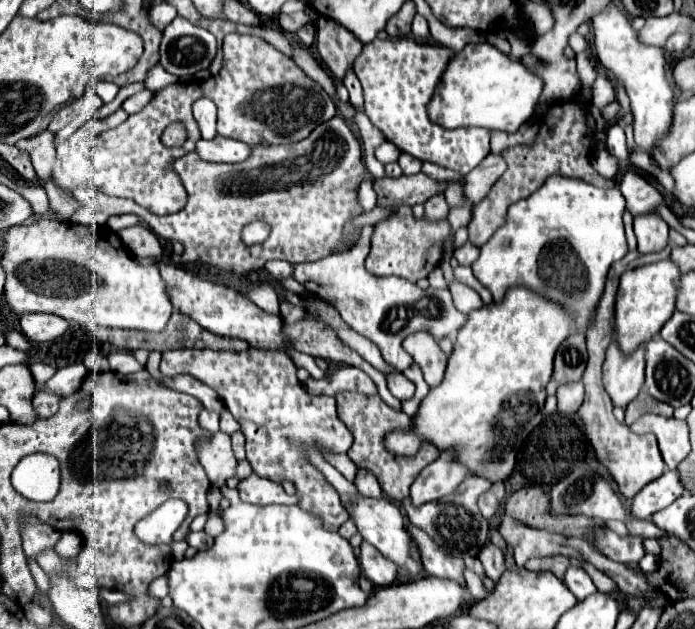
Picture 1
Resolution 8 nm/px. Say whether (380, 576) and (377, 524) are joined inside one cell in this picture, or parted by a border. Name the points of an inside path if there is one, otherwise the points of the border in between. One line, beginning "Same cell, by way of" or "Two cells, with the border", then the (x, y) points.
Two cells, with the border (362, 541), (367, 541), (375, 546), (381, 554), (384, 554), (384, 557), (392, 560), (398, 566), (398, 569)

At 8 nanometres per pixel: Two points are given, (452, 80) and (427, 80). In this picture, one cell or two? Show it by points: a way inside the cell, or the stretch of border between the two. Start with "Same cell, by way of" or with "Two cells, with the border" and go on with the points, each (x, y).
Two cells, with the border (454, 53), (450, 62), (447, 62), (446, 70), (443, 72), (438, 87), (435, 88), (431, 101), (427, 104), (427, 114), (432, 120)

